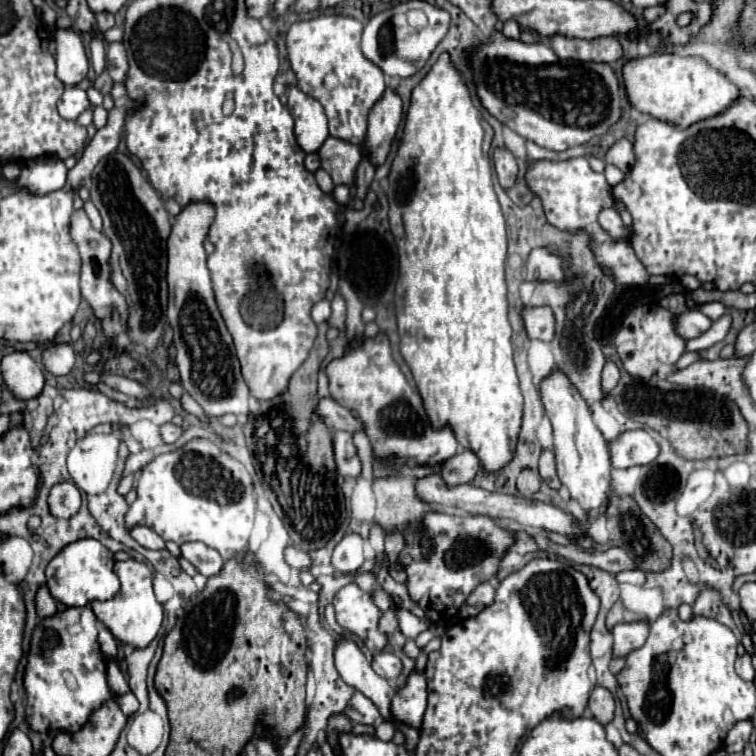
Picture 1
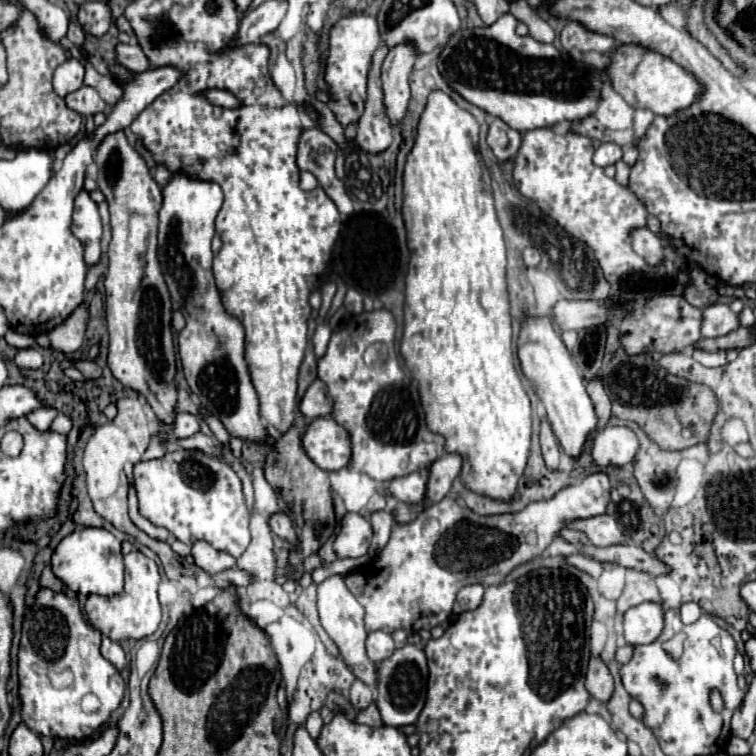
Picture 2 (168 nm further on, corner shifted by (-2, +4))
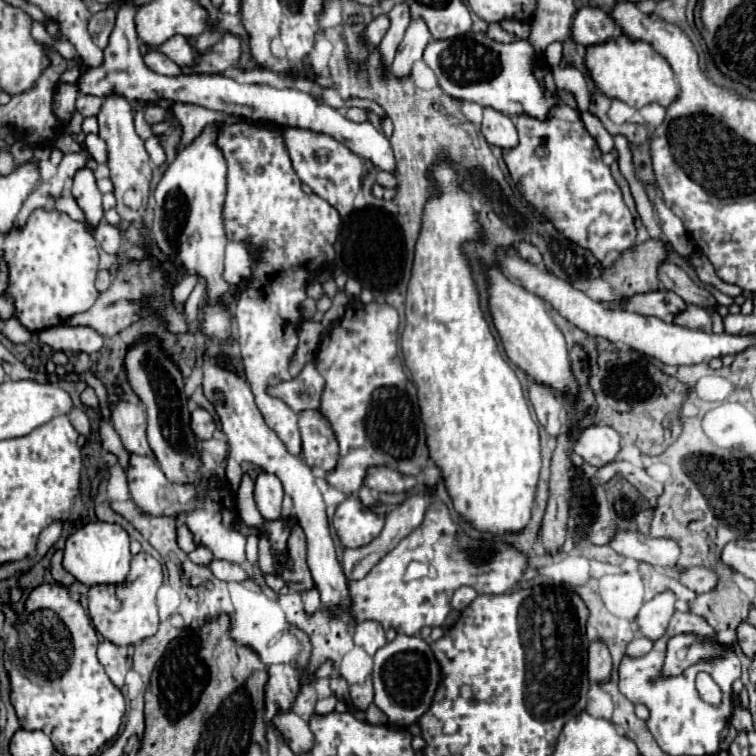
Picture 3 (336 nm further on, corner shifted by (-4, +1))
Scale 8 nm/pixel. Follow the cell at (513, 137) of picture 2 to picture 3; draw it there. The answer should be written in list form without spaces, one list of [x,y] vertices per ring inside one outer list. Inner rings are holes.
[[[490,107],[484,109],[482,135],[486,137],[490,145],[500,147],[500,149],[512,149],[518,145],[518,133],[516,133],[514,121],[508,115],[498,113]]]

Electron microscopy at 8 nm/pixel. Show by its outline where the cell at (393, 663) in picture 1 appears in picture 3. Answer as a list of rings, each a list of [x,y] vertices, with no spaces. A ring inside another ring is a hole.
[[[362,621],[354,629],[354,643],[358,647],[362,647],[368,655],[374,655],[388,641],[386,641],[386,633],[380,627],[380,623],[376,623],[376,621]]]

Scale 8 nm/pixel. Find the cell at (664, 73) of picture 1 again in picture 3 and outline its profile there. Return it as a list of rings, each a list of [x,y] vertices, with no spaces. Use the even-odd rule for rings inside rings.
[[[620,35],[616,41],[588,47],[586,67],[606,97],[616,97],[634,109],[642,109],[650,103],[668,107],[680,95],[680,87],[668,61],[658,55],[652,45],[644,41],[630,41],[626,35]]]

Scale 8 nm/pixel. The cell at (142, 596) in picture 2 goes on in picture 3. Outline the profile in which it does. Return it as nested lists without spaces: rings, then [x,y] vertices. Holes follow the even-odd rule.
[[[140,551],[132,557],[128,579],[120,585],[96,585],[88,591],[88,615],[96,631],[118,647],[136,645],[158,631],[156,591],[162,585],[162,565],[148,553]]]

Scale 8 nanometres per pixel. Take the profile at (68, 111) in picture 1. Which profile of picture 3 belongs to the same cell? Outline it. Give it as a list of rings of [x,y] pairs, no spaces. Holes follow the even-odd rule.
[[[80,95],[80,97],[76,99],[76,111],[82,113],[84,117],[94,117],[94,115],[98,115],[102,103],[104,103],[104,99],[100,99],[100,97]]]

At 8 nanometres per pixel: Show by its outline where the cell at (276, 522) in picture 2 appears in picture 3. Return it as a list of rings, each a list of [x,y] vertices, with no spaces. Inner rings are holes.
[[[260,473],[254,483],[256,483],[254,499],[256,499],[256,507],[262,513],[262,517],[266,521],[280,519],[282,517],[282,497],[284,497],[280,481],[270,473]]]

